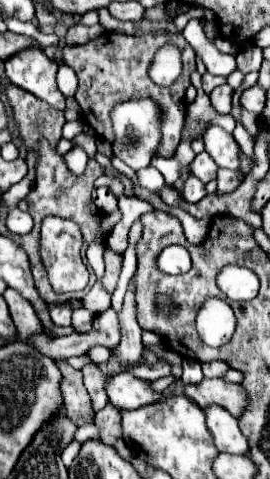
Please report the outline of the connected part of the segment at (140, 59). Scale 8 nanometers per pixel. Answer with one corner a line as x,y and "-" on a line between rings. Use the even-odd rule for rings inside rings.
104,32
100,38
82,44
82,46
66,46
62,50
64,62
76,72
78,76
78,92
76,92
76,102
82,108
82,120
96,132
98,138
104,138
108,142
114,140
114,130
112,130
112,118
110,112
116,104
136,100
136,98
152,98
164,112
172,112
172,116
162,116
162,138
158,144
158,156
172,158
176,152
176,146
180,142
180,130
184,126
184,116
186,116
186,102
184,102
184,92
190,86
190,70
196,68
196,52
194,48
184,40
182,34
172,34
168,36
124,36
116,32
-
164,44
174,44
182,52
182,74
178,80
172,84
172,88
164,88
152,82
148,76
150,64
154,54
164,46

